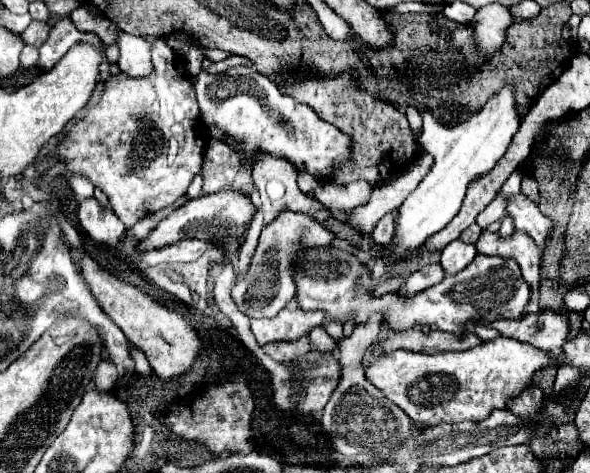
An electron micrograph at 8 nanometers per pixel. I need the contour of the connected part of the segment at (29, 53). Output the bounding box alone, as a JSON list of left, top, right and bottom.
[21,44,39,68]

